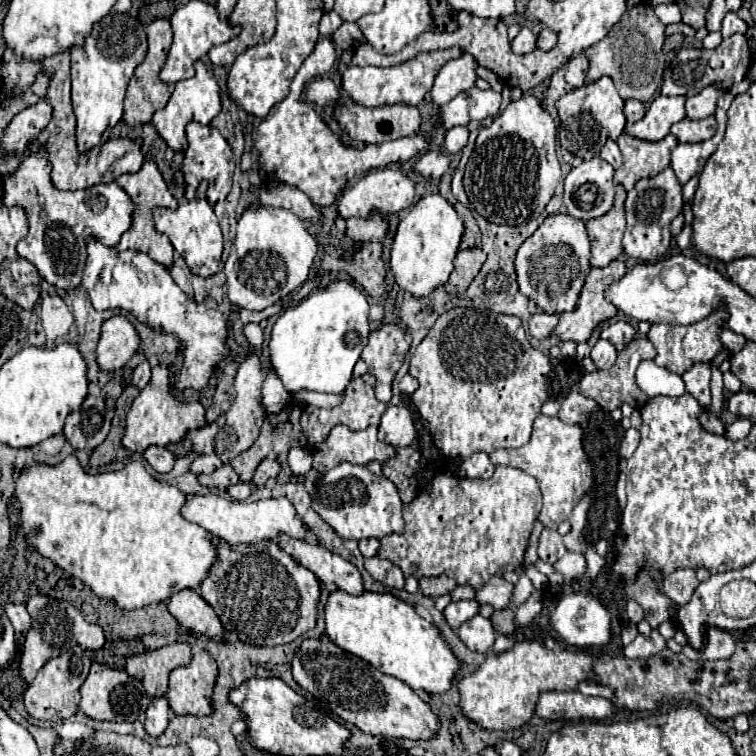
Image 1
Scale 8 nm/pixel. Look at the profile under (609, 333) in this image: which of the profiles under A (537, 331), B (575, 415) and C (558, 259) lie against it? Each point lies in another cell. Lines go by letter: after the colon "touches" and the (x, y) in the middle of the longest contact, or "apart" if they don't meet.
A: apart
B: apart
C: apart

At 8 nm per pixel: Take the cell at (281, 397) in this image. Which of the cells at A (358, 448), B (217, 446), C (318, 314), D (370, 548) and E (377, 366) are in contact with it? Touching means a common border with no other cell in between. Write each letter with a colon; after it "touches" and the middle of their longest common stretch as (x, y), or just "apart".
A: apart
B: touches (262, 385)
C: touches (279, 379)
D: apart
E: apart

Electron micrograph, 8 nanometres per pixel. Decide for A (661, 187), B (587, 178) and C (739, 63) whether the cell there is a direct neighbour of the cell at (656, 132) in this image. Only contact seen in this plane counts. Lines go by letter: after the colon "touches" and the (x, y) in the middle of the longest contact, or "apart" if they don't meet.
A: apart
B: apart
C: touches (673, 95)

